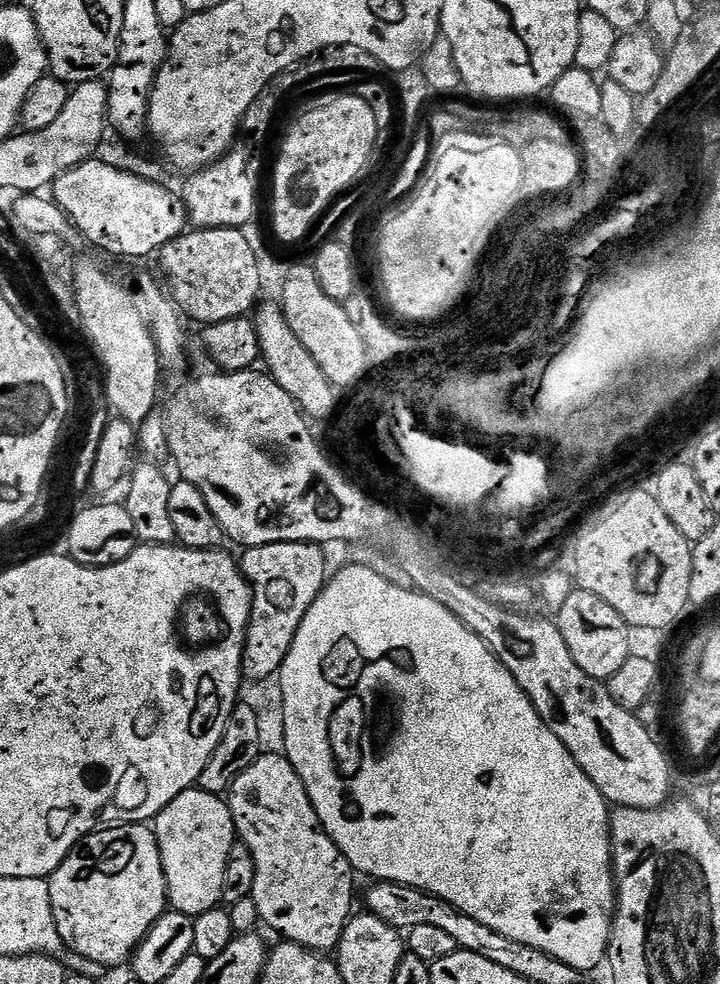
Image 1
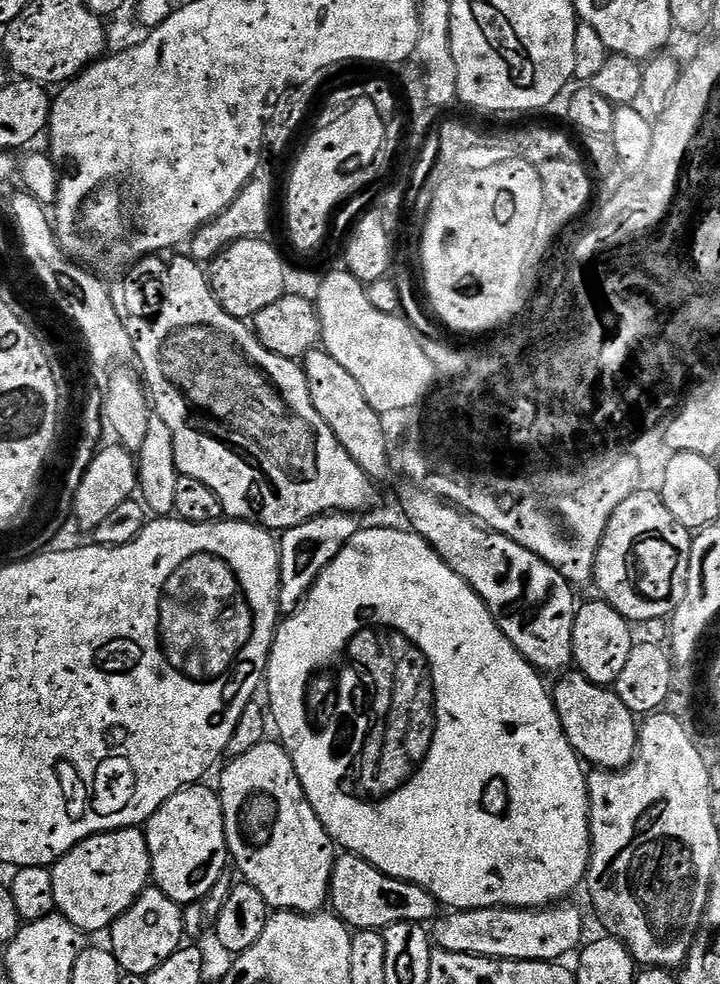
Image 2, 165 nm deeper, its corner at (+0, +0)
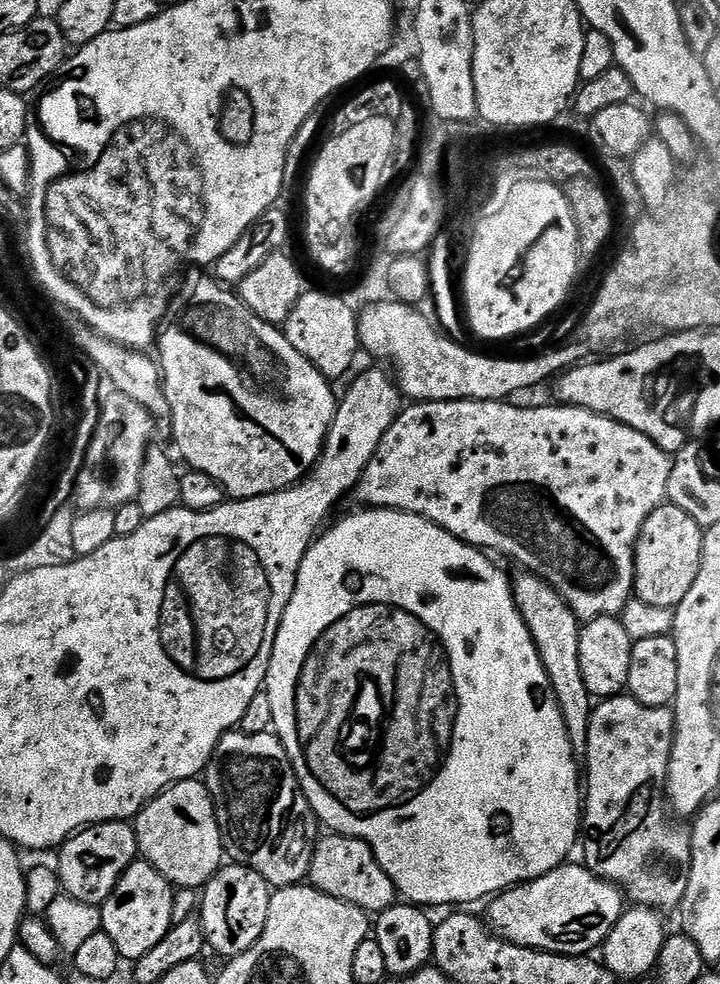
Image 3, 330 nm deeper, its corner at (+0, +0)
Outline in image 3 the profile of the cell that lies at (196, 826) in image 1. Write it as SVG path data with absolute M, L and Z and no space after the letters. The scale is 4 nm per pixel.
M203 779L179 780L177 784L171 784L165 792L148 801L146 807L135 816L134 827L139 855L149 860L177 889L203 889L225 863L226 853L216 817L216 804Z

